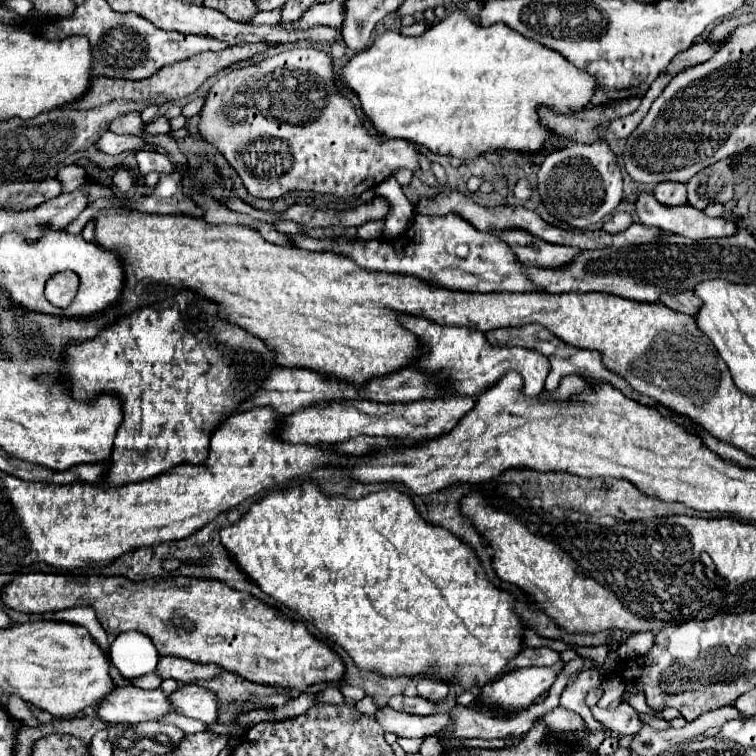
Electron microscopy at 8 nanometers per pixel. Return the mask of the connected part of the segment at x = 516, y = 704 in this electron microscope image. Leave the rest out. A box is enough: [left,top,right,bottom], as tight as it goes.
[478,662,566,714]

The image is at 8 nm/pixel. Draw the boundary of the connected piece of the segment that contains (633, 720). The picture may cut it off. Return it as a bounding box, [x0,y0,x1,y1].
[592,704,642,736]

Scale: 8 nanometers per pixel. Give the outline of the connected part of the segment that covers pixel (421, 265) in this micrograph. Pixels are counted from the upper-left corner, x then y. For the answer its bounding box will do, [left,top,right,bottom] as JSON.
[292,214,538,292]

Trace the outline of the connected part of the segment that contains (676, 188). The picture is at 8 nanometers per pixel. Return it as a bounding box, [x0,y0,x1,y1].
[654,182,686,206]

